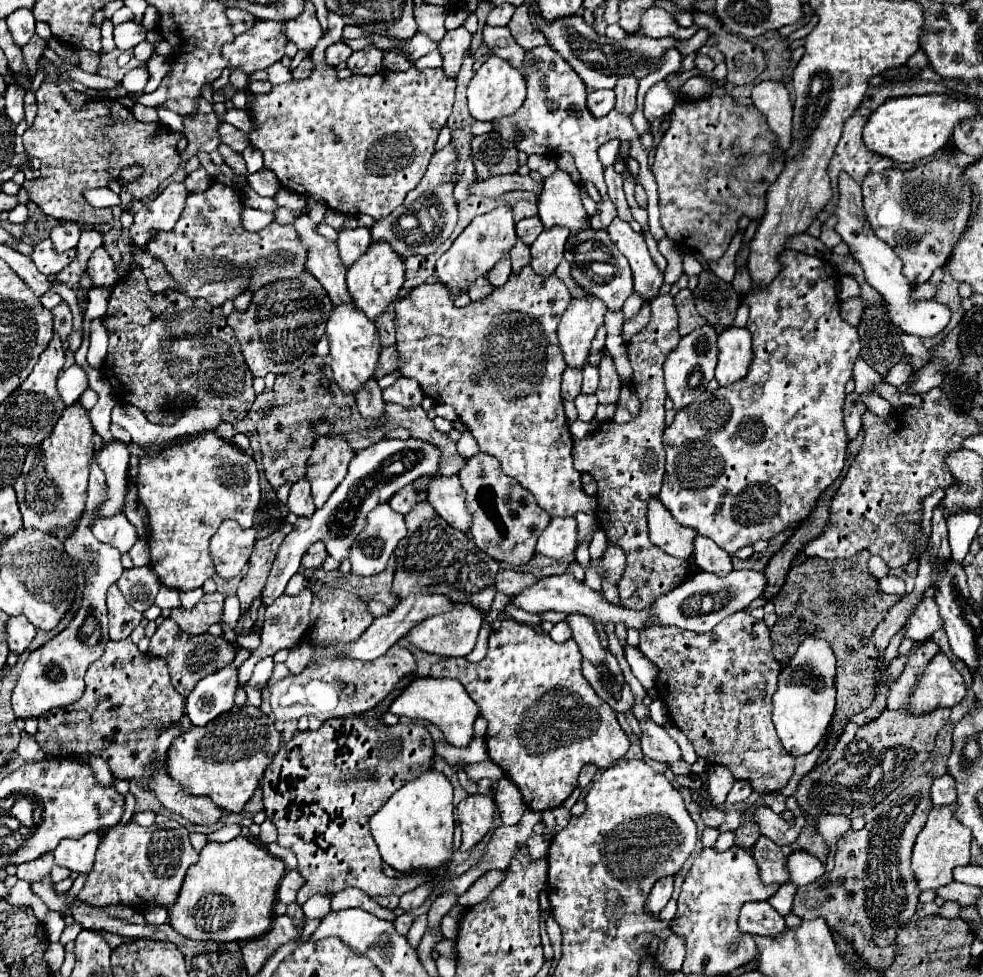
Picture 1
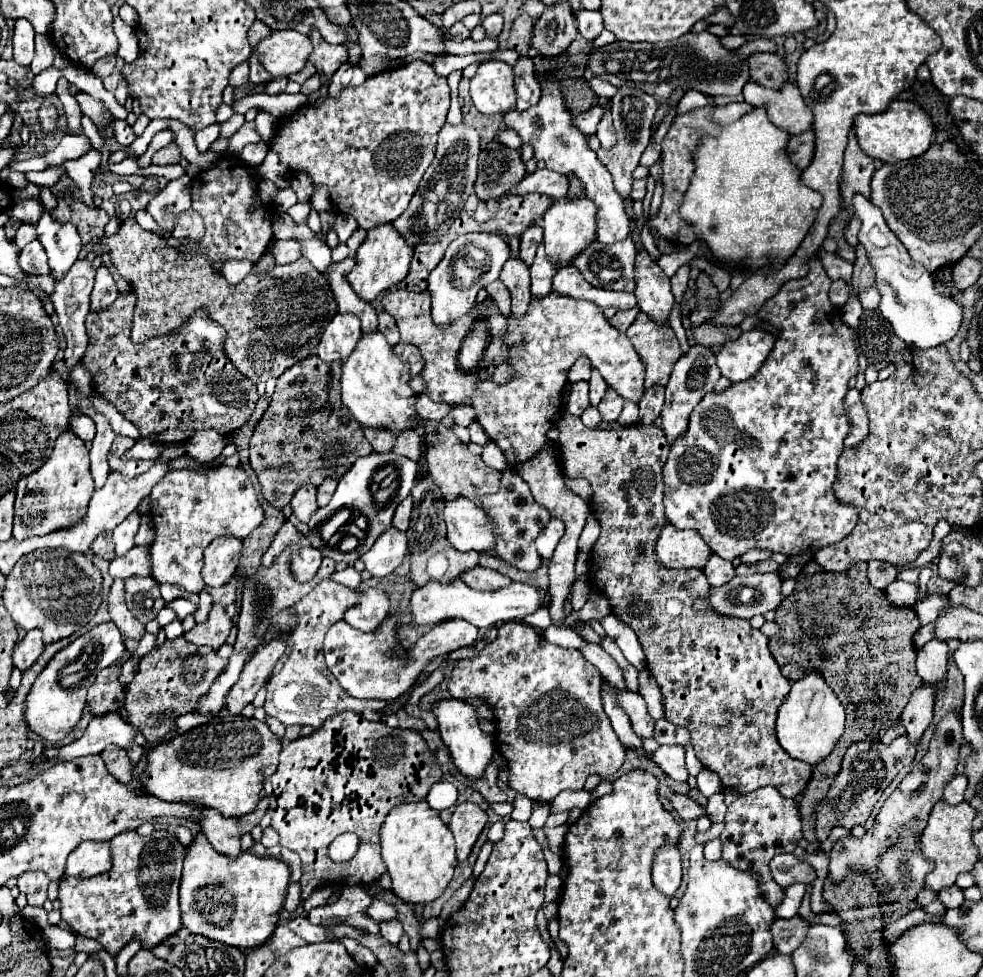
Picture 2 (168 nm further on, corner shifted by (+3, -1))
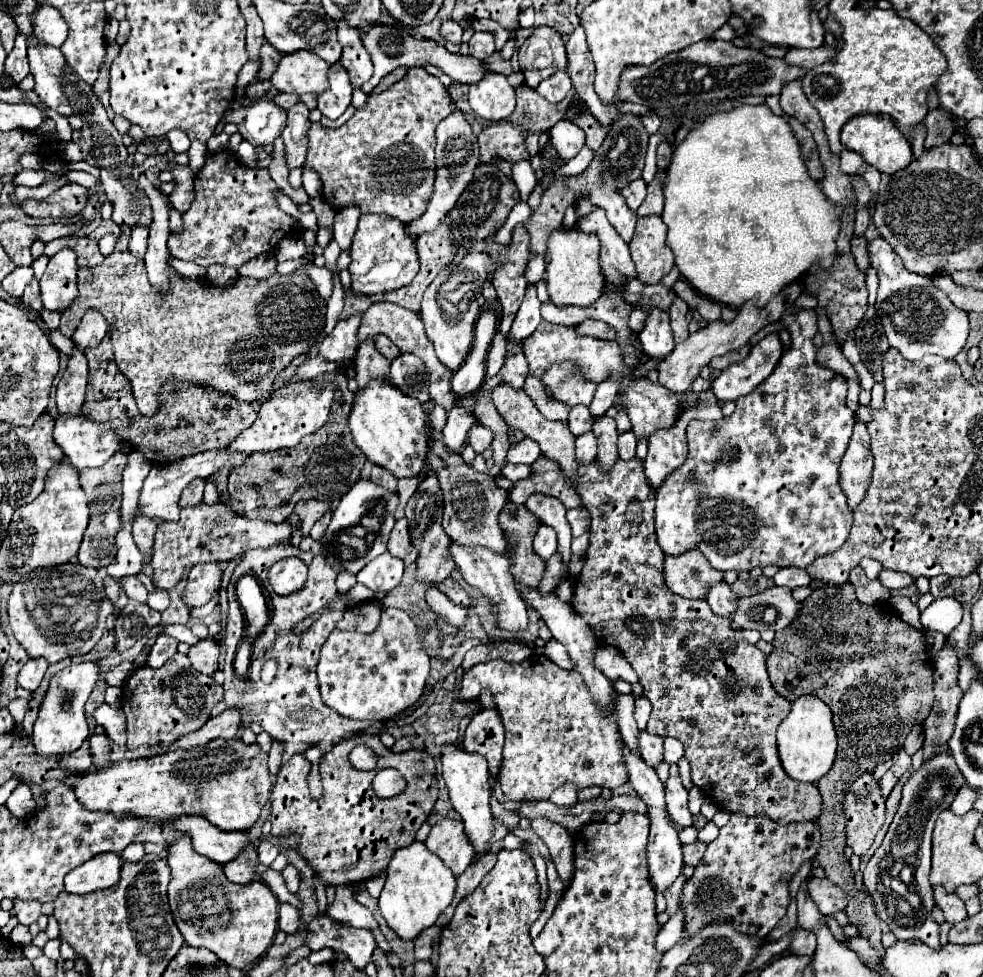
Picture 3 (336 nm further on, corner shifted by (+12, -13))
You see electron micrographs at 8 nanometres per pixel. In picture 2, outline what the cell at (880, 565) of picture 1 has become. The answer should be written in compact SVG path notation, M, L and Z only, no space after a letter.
M869 560L867 562L867 578L869 578L869 584L877 590L885 590L893 580L897 580L897 574L899 570L889 564L889 562L881 562L881 560Z

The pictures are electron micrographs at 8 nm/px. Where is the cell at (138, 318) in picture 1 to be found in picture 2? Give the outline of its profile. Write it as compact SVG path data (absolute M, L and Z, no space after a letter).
M119 294L115 304L107 310L91 312L87 316L87 334L89 346L83 356L83 366L89 370L93 378L93 390L113 404L127 420L131 420L143 438L153 442L187 442L199 430L217 430L219 434L233 434L241 428L255 410L259 400L257 386L249 382L239 370L233 368L229 358L225 356L223 342L225 330L221 324L207 318L207 312L197 312L181 330L173 334L165 334L161 338L151 338L149 342L137 346L131 342L131 320L133 320L133 304L135 294Z

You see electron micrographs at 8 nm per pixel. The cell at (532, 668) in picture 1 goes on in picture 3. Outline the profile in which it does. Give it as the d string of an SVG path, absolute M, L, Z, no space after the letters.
M532 654L524 662L506 662L506 660L488 660L480 662L462 674L462 684L456 694L458 700L480 698L482 690L490 690L496 702L496 710L502 718L506 730L506 742L502 752L502 766L498 774L498 782L508 800L550 800L550 794L564 786L574 784L578 790L586 786L602 786L602 788L618 788L628 780L628 772L624 770L624 762L620 762L620 732L616 730L616 716L612 706L612 724L604 722L600 714L596 714L596 706L592 706L592 698L588 688L580 680L580 674L574 670L564 670L556 666L542 654Z

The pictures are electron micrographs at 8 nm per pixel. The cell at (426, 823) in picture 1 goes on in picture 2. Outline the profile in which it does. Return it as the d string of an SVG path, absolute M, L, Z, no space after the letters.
M427 800L417 804L401 804L391 810L381 826L381 848L393 882L391 890L405 904L429 904L437 900L449 886L457 866L453 834L441 822L439 812L429 808Z

